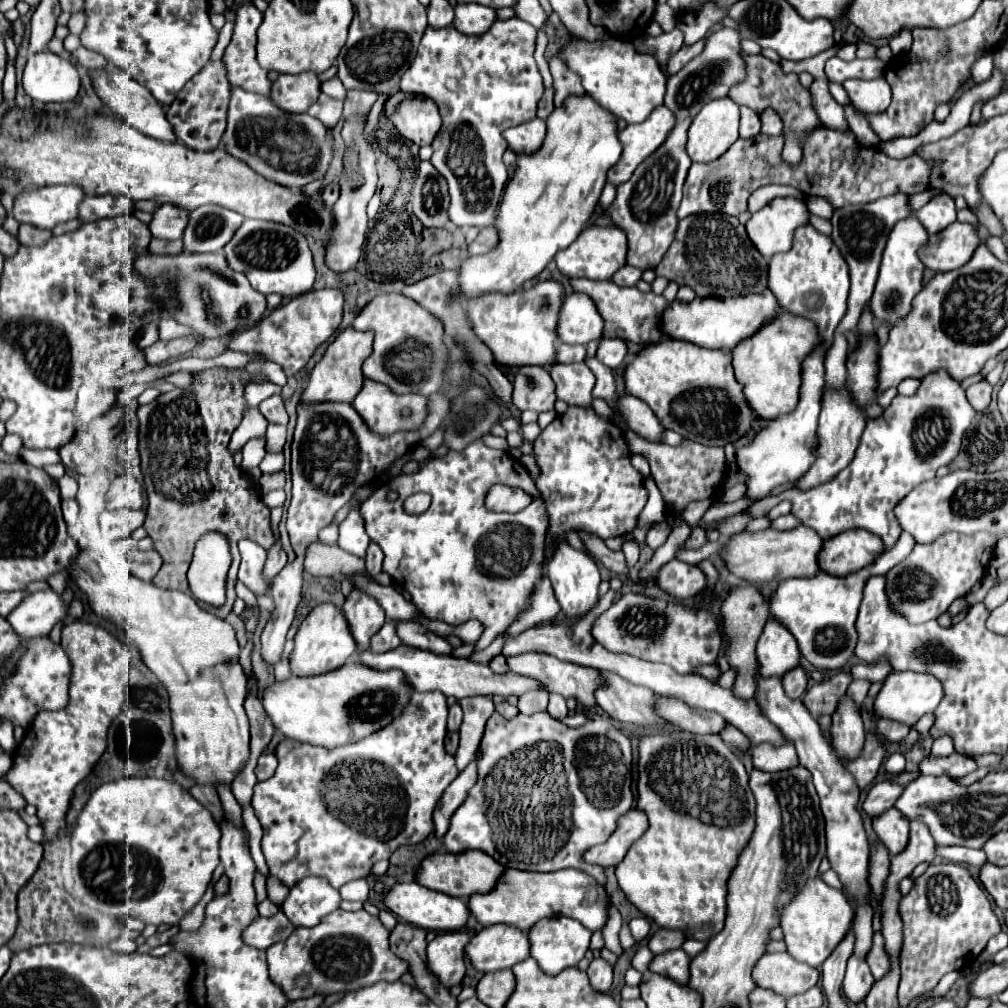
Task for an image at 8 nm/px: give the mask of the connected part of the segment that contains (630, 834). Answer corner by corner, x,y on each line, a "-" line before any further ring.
636,808
628,810
624,816
618,818
616,830
604,844
598,844
598,846
592,846
590,850
586,850
586,854
584,854
586,862
598,864
602,868
616,866
626,856
632,842
638,840
646,828
648,828
648,820
644,818
644,814
640,814
640,810
636,810

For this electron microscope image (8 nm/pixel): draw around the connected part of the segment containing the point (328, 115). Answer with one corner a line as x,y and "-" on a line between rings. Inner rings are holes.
320,94
320,122
324,122
328,128
334,128
338,124
338,120
342,118
342,100
336,98
328,98
326,94

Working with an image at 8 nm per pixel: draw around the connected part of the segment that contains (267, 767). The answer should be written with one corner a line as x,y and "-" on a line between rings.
264,752
264,754
258,758
258,766
256,766
256,776
258,776
258,780
268,780
270,776
274,776
276,766
278,766
276,756
270,754
270,752

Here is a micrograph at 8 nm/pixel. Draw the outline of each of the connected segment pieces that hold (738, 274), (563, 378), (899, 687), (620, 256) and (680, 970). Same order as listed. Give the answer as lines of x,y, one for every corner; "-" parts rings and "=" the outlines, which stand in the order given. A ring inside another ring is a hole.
692,214
678,222
676,240
654,268
656,276
664,276
678,286
690,286
700,298
744,296
766,288
768,264
750,242
744,226
736,216
726,214
=
554,364
550,368
550,376
556,384
556,396
568,404
576,406
590,406
592,402
592,388
594,388
594,374
584,364
=
892,672
888,674
880,694
874,700
874,710
882,718
892,718
906,724
916,724
920,716
934,712
936,706
944,698
942,684
932,674
918,674
918,672
=
588,226
580,232
580,238
572,242
566,250
556,254
558,270
568,278
590,278
590,280
610,280
610,276
626,264
626,234
620,228
598,228
=
674,950
662,956
654,956
650,964
650,972
666,976
678,984
688,982
688,968
690,968
690,958
684,950

